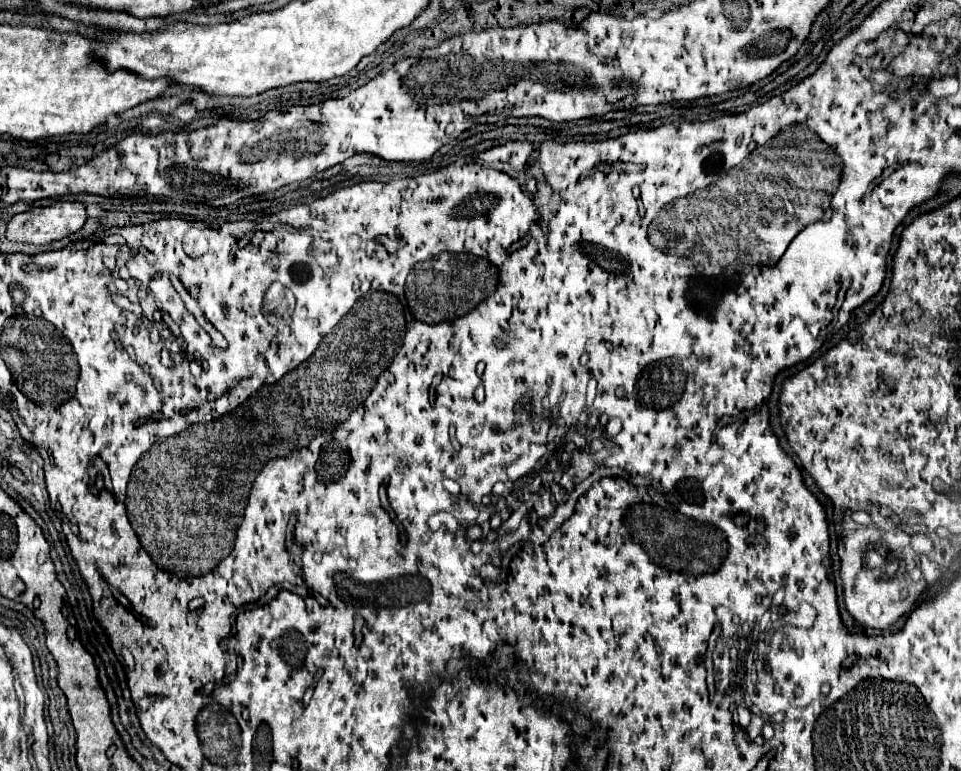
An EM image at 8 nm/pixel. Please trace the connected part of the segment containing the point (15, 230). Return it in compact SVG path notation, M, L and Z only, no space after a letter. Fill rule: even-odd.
M61 201L51 207L33 207L17 213L7 223L7 239L15 243L47 245L85 225L85 205L79 201Z

